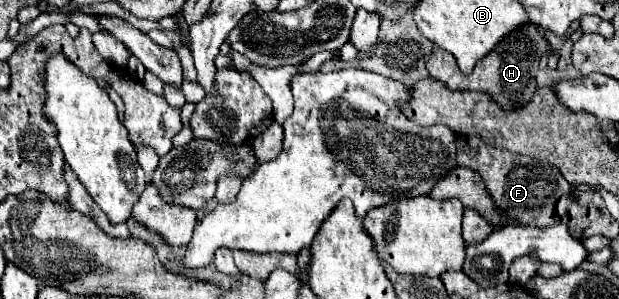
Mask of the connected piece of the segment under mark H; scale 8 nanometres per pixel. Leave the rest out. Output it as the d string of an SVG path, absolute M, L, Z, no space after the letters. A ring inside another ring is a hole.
M528 22L520 28L516 28L514 32L510 32L504 40L500 40L500 44L488 54L484 56L474 72L470 76L464 76L462 70L456 66L456 60L452 58L452 54L448 54L446 50L434 48L426 68L430 72L430 76L434 80L444 82L448 88L452 90L478 90L478 92L490 92L492 98L506 110L510 108L522 108L528 104L528 100L532 98L534 90L536 90L536 72L538 72L538 64L544 52L550 50L550 44L544 38L544 32L540 26Z

